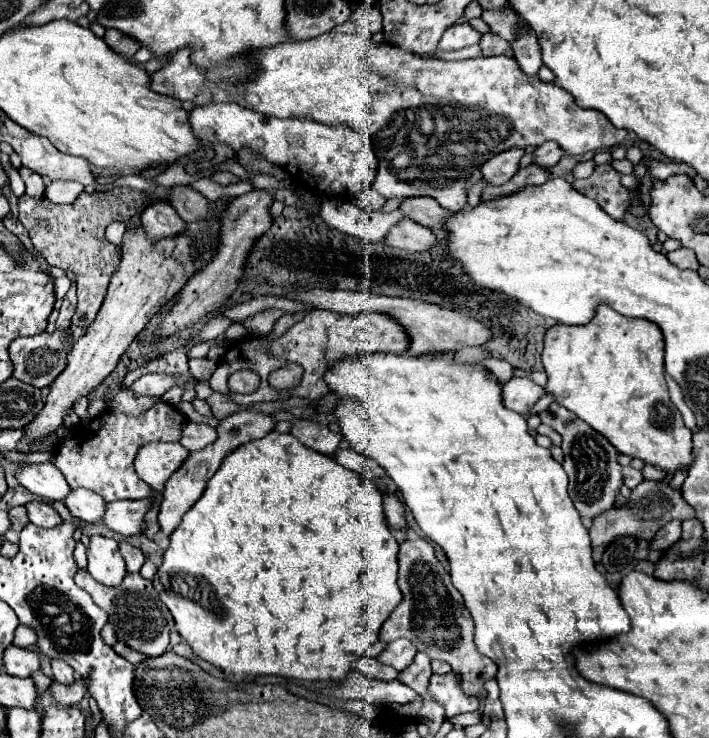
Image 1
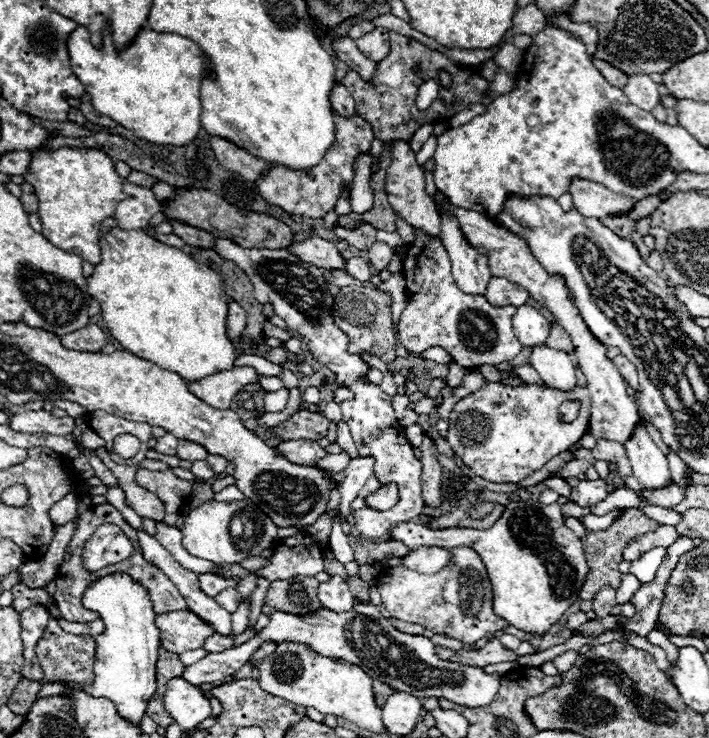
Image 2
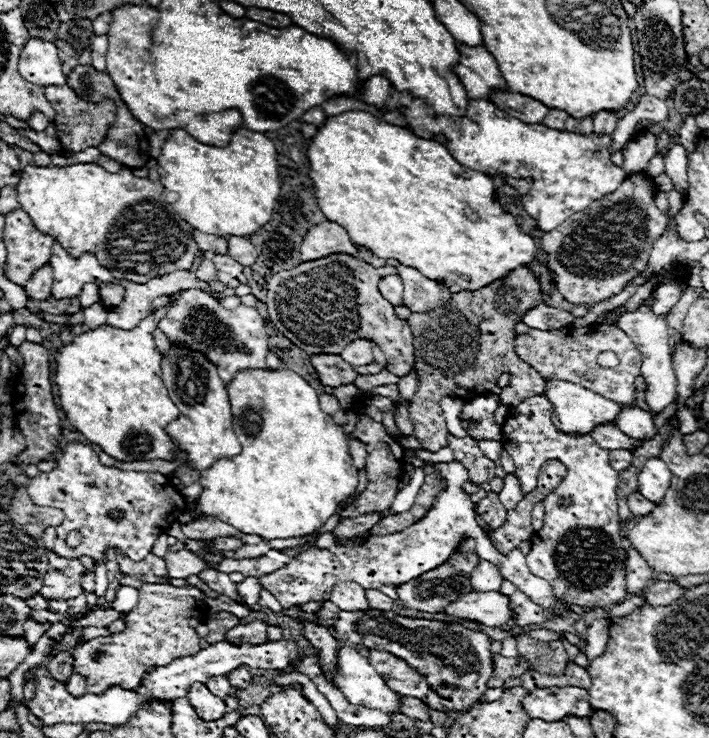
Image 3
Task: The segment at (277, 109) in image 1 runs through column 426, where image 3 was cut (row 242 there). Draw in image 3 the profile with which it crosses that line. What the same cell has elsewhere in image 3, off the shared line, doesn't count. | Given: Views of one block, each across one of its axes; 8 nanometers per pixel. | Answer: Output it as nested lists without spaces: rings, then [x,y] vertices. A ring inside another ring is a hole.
[[[74,164],[66,168],[26,166],[16,186],[22,210],[28,212],[40,232],[50,234],[70,256],[92,252],[114,278],[138,284],[146,284],[150,278],[176,270],[190,270],[194,258],[200,254],[200,248],[194,242],[194,228],[164,204],[162,190],[160,180],[136,178],[128,168],[110,174],[98,164]]]

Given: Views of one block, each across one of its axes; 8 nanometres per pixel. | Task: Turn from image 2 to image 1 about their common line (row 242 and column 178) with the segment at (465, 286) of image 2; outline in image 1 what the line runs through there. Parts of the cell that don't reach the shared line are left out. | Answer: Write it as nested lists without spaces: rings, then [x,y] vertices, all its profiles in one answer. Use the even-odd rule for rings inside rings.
[[[152,442],[138,450],[134,460],[138,476],[156,492],[164,492],[166,480],[188,458],[188,450],[178,442]]]

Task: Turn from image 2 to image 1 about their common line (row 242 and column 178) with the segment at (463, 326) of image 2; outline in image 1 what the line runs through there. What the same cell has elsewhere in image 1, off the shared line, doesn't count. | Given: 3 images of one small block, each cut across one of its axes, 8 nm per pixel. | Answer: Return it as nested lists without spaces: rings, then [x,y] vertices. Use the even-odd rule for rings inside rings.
[[[158,402],[148,412],[138,416],[104,412],[102,416],[90,422],[82,422],[70,430],[68,438],[58,444],[54,466],[64,474],[70,488],[94,490],[106,502],[150,498],[152,488],[148,488],[148,484],[138,478],[132,462],[138,450],[148,442],[178,442],[186,424],[188,420],[174,406],[168,406],[164,402]]]

